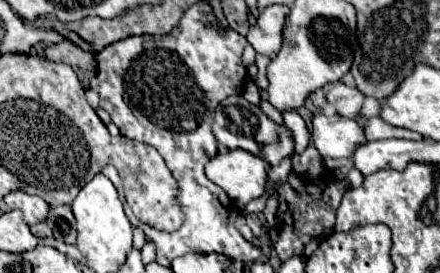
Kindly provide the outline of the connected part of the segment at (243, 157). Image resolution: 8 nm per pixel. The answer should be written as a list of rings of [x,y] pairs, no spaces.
[[[245,150],[219,152],[205,166],[205,174],[209,180],[219,184],[239,208],[261,198],[265,192],[265,162]]]

